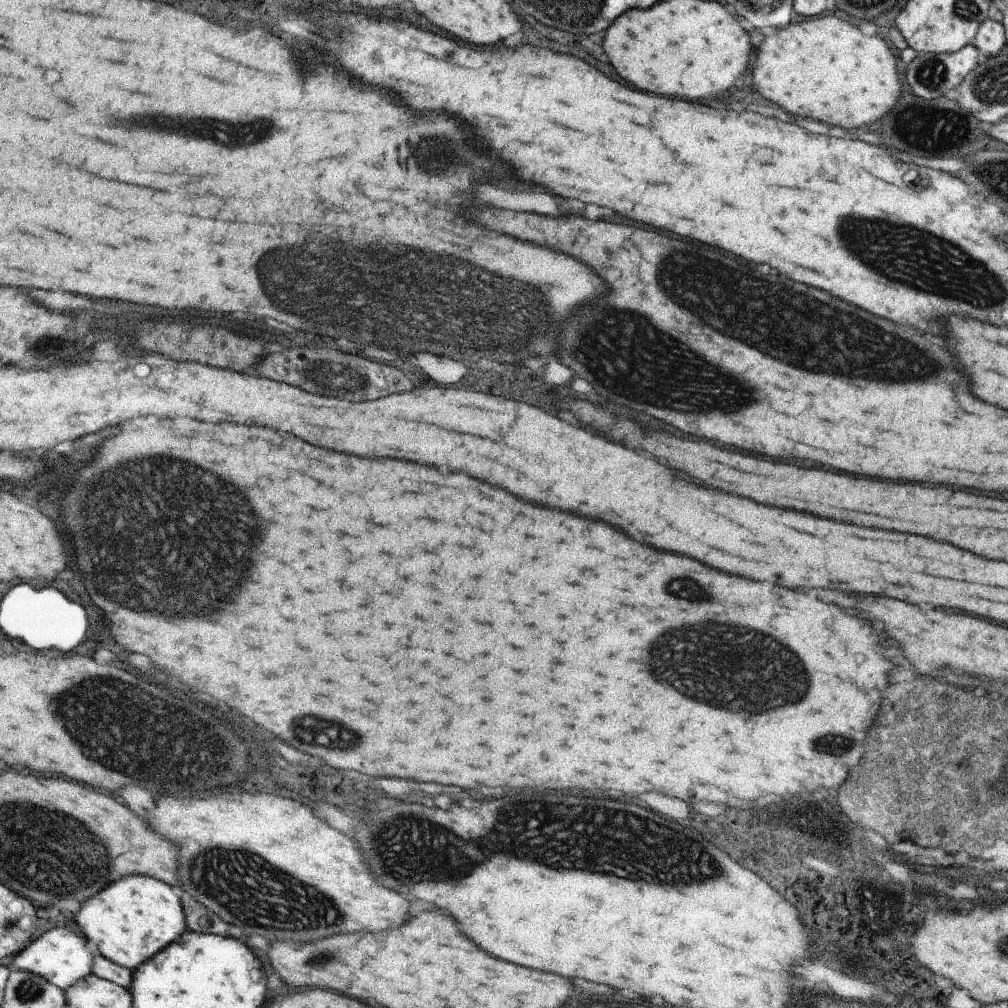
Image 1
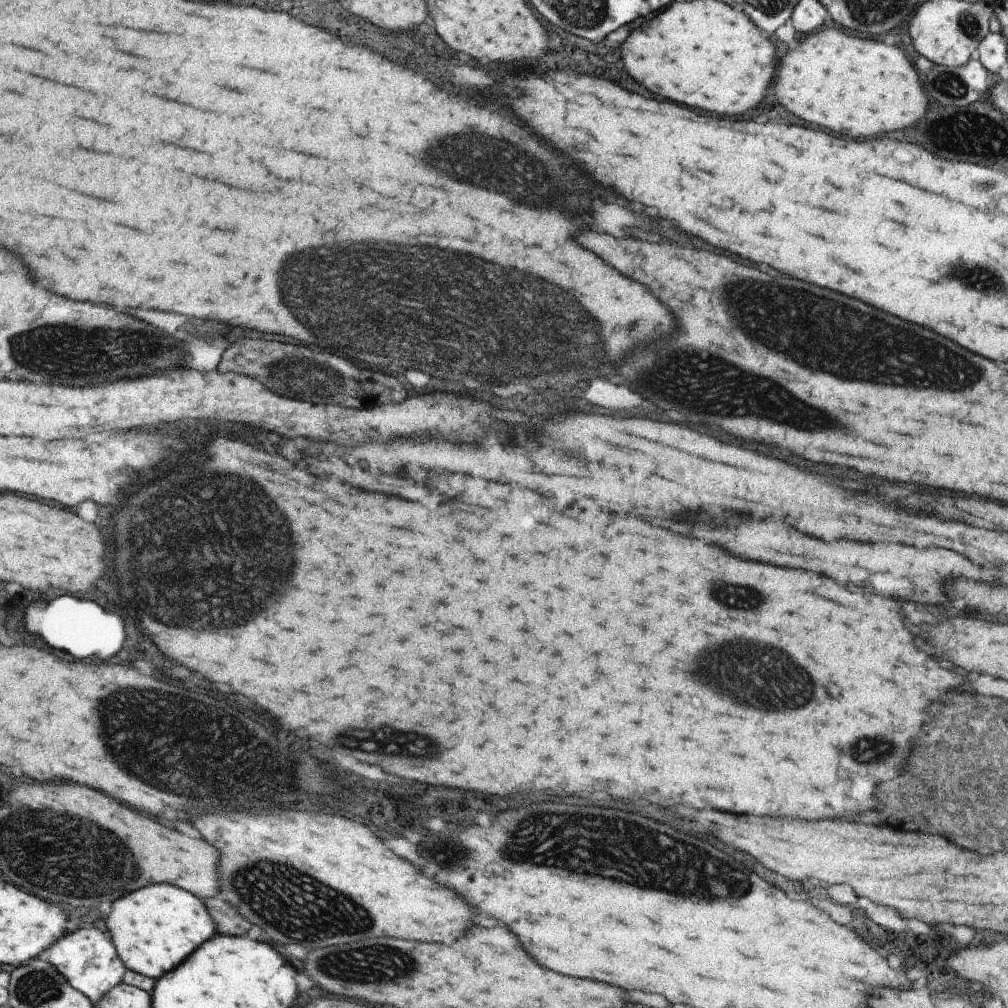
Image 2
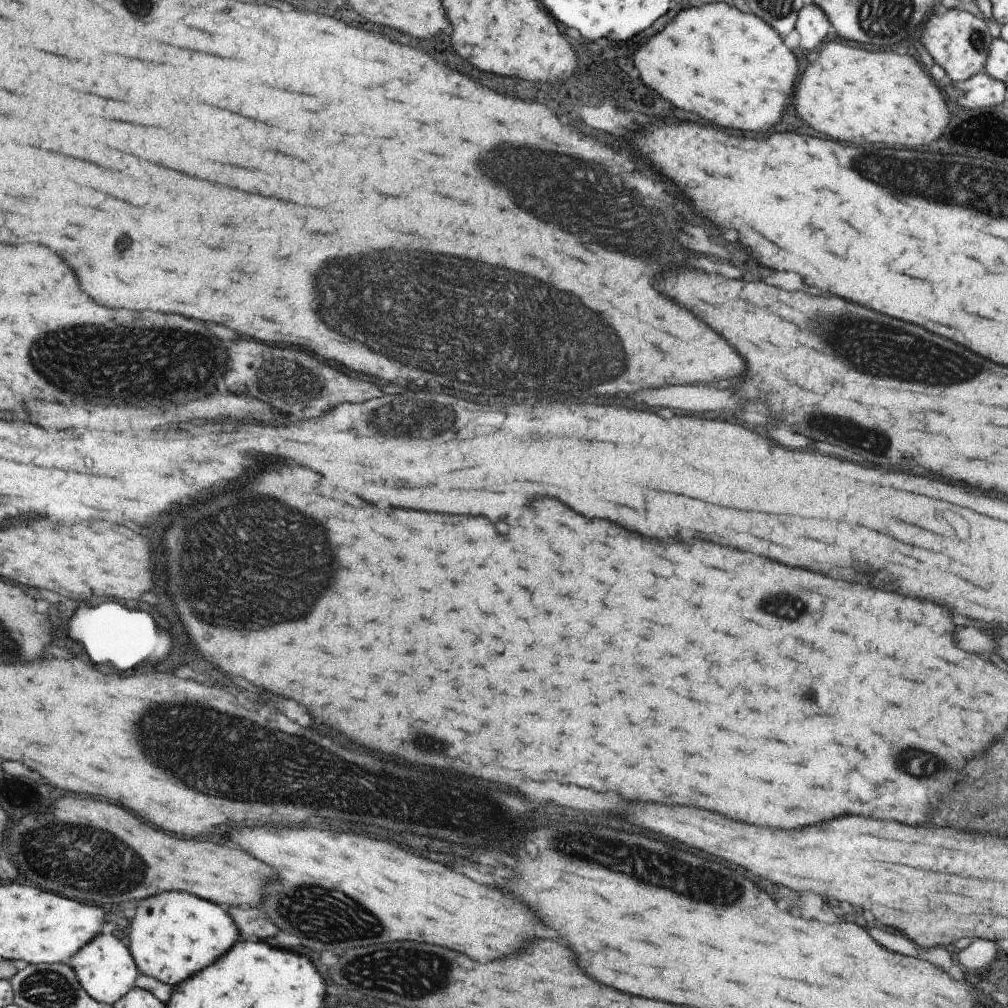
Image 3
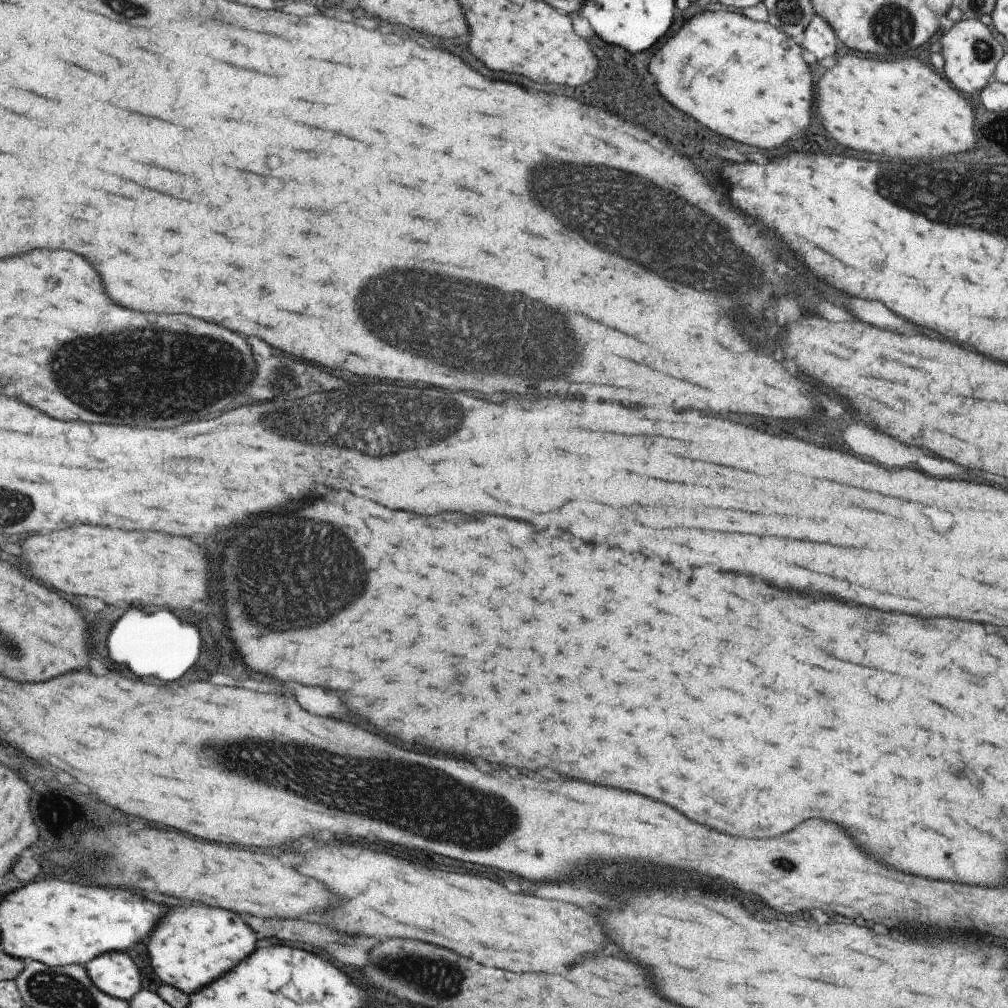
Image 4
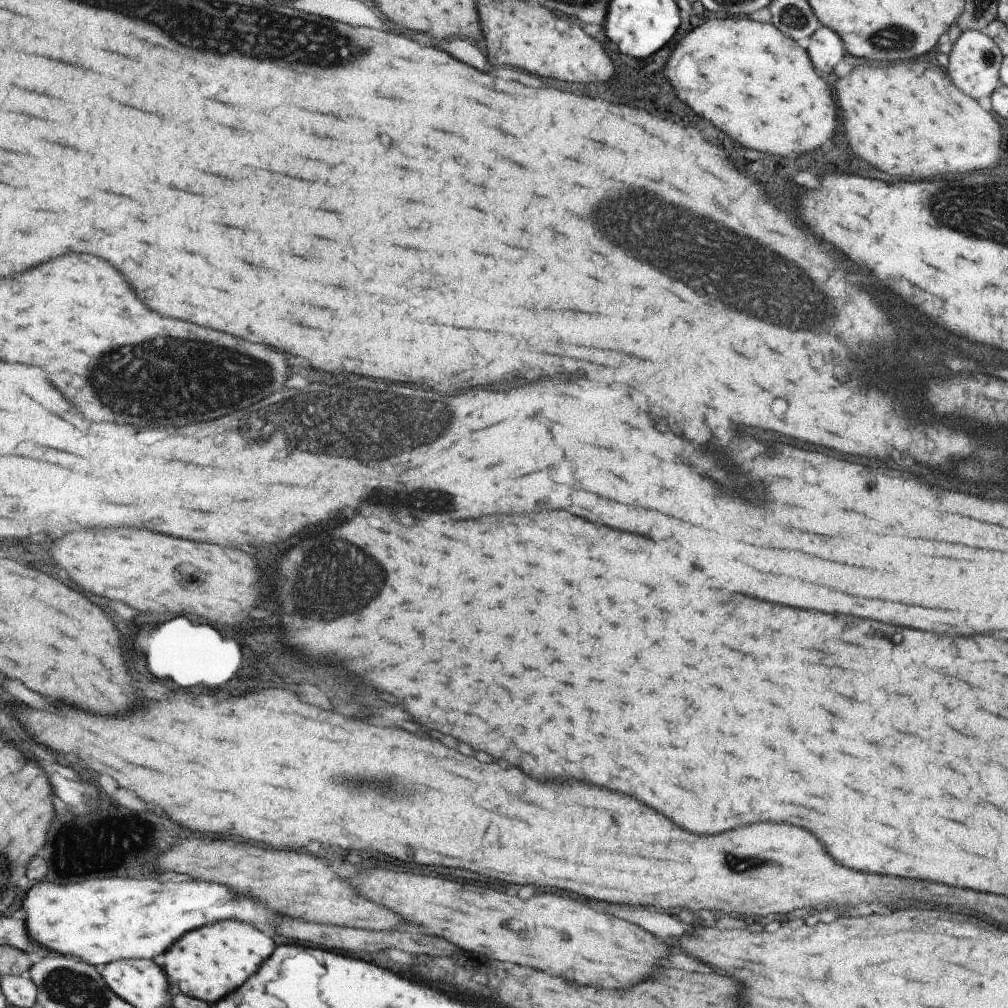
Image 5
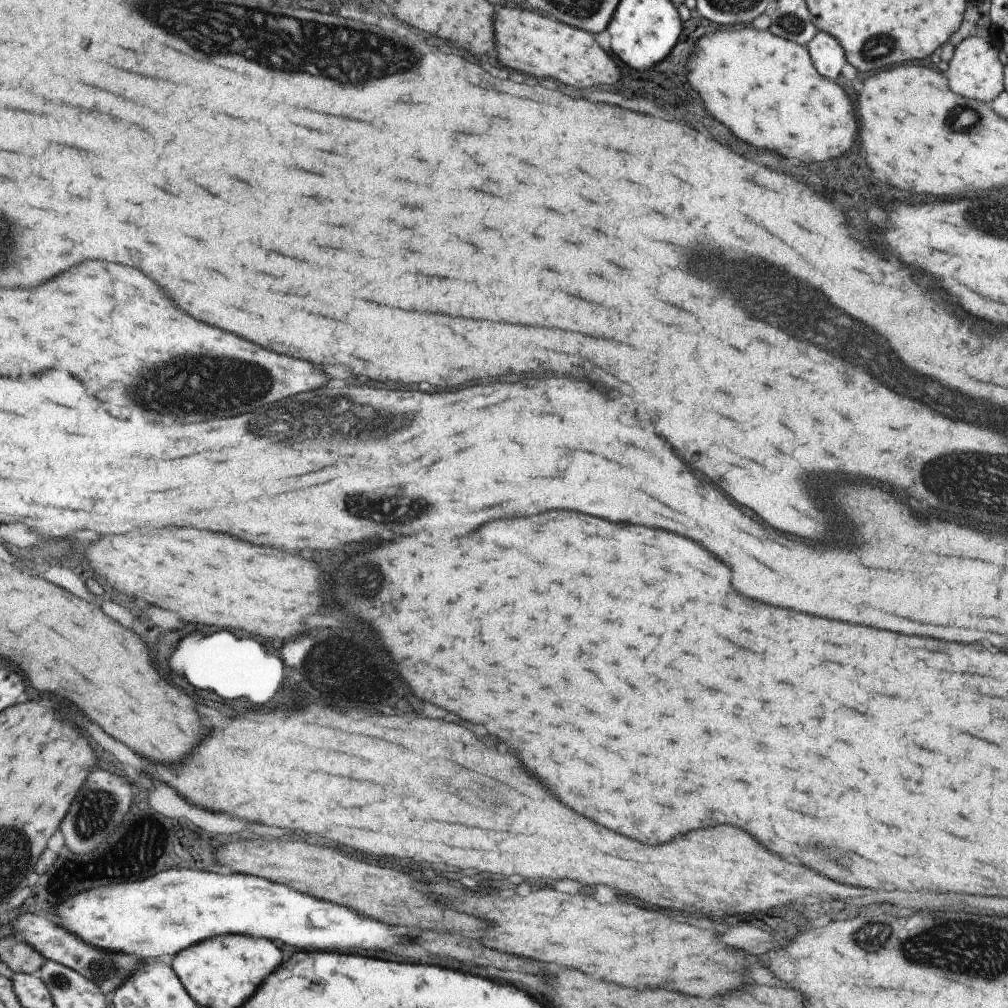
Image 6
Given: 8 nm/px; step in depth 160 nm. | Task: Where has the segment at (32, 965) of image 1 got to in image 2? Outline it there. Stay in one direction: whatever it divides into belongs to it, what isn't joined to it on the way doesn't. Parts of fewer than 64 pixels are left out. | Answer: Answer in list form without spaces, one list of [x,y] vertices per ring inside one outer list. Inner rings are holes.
[[[75,928],[60,938],[50,949],[48,962],[65,975],[65,978],[77,990],[88,996],[93,1002],[98,1003],[104,994],[120,982],[123,971],[122,959],[118,957],[113,943],[106,930],[99,928]]]

